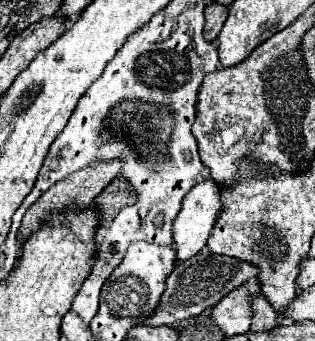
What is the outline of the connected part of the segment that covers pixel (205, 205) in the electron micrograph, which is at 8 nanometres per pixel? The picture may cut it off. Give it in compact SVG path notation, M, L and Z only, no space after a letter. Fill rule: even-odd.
M205 178L191 188L175 218L175 250L179 260L193 258L207 246L219 212L223 212L221 186L213 178Z

